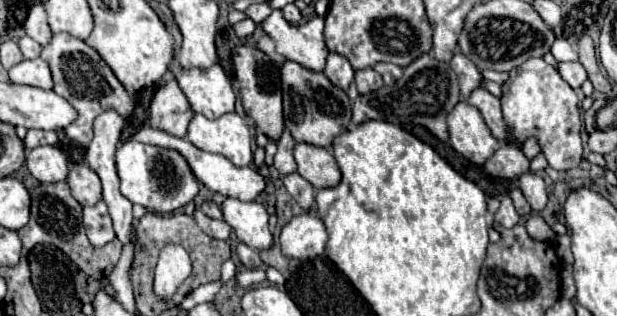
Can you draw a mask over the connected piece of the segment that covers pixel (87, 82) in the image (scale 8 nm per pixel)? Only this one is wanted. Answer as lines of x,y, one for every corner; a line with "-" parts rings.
58,32
58,34
52,34
52,40
42,48
40,56
50,64
52,78
54,78
54,92
60,94
62,98
66,98
80,114
78,120
72,122
66,128
66,136
72,142
86,148
92,140
92,122
94,122
94,118
108,106
116,108
122,116
132,114
134,100
124,90
124,86
118,82
118,78
108,68
108,64
100,58
100,54
94,48
90,48
86,42
74,38
66,32

